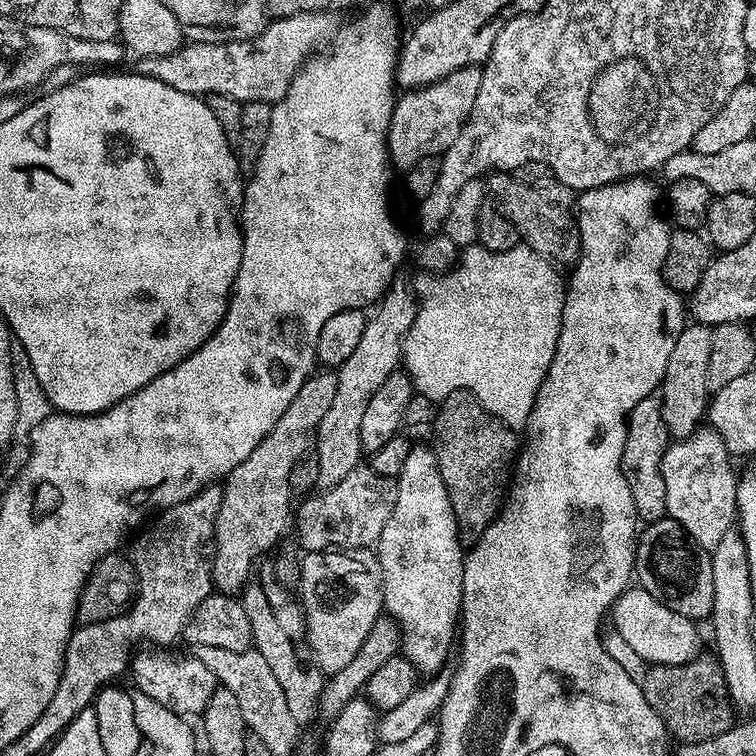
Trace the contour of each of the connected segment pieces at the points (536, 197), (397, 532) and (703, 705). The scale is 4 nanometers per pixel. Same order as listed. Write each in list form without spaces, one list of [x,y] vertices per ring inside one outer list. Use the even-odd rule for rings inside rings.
[[[496,170],[487,177],[486,192],[491,203],[518,230],[521,241],[557,266],[575,265],[580,259],[580,232],[576,228],[577,193],[559,182],[550,186],[526,186],[508,170]]]
[[[412,446],[399,476],[394,480],[392,513],[378,541],[378,559],[380,577],[384,580],[383,611],[391,619],[402,623],[402,655],[417,673],[435,674],[441,671],[448,660],[448,651],[451,648],[453,651],[458,636],[458,613],[464,603],[465,555],[435,451],[431,447]]]
[[[702,658],[690,664],[679,664],[674,668],[649,667],[642,683],[642,691],[658,714],[658,718],[664,720],[669,737],[680,744],[697,744],[709,740],[719,732],[728,731],[733,723],[733,713],[720,705],[722,702],[725,703],[726,693],[724,675],[715,659]]]

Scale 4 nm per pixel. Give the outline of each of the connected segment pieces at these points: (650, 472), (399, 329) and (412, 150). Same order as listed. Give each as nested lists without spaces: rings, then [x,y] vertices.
[[[659,394],[642,398],[642,402],[638,402],[638,406],[634,406],[634,410],[628,415],[626,446],[622,454],[622,470],[630,486],[630,494],[634,494],[636,515],[641,521],[662,520],[668,516],[666,482],[662,478],[662,458],[669,443],[670,437],[662,422],[662,398]]]
[[[393,283],[379,297],[375,305],[377,308],[371,309],[366,330],[362,330],[362,338],[359,339],[354,354],[350,354],[350,358],[346,358],[346,362],[336,372],[334,403],[330,410],[326,410],[326,418],[322,418],[314,437],[314,458],[318,462],[316,482],[321,489],[333,488],[338,482],[342,482],[342,478],[346,478],[346,474],[361,467],[362,414],[366,411],[370,398],[374,398],[374,390],[378,390],[378,386],[386,382],[388,375],[401,367],[404,339],[416,317],[418,296],[400,283]]]
[[[469,66],[429,84],[427,88],[407,91],[404,97],[395,101],[392,121],[388,127],[388,158],[401,170],[414,167],[422,158],[437,158],[458,138],[464,123],[468,121],[474,98],[478,98],[481,69]]]

